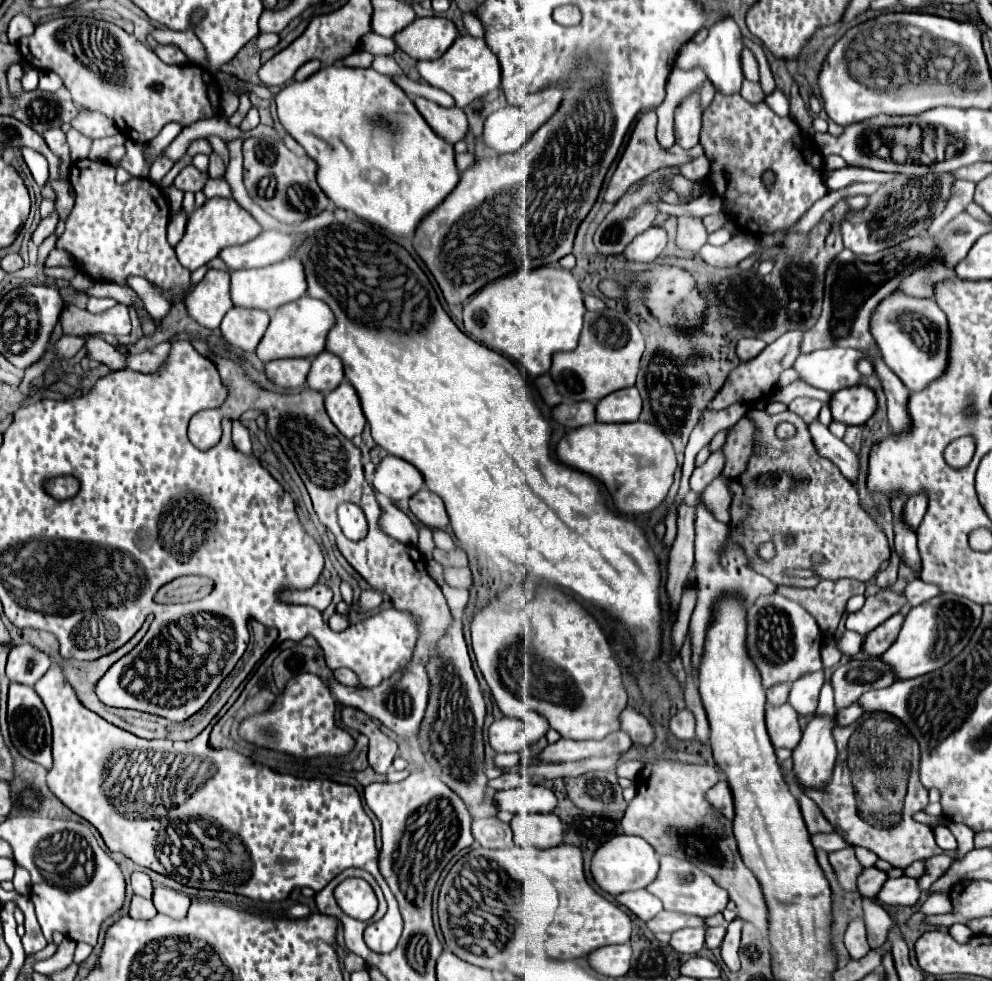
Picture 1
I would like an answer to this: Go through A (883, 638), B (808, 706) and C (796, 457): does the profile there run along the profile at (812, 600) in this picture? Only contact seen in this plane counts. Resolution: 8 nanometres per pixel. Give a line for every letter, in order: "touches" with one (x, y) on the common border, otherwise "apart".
A: apart
B: apart
C: touches (838, 579)

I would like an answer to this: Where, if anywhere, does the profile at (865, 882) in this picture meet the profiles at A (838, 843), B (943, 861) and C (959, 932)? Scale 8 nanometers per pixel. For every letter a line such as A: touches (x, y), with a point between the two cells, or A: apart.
A: apart
B: apart
C: apart

